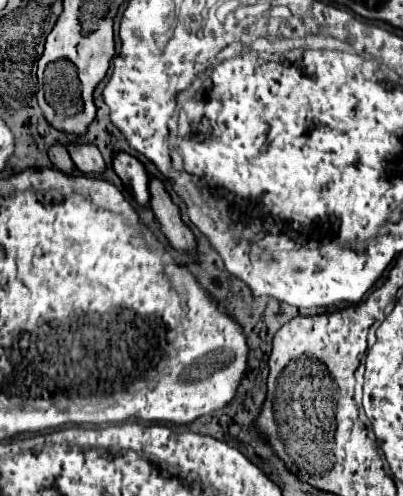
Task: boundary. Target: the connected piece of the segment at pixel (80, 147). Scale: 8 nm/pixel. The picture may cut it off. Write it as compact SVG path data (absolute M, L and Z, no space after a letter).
M69 144L67 146L73 164L83 174L99 174L105 170L103 156L95 144Z

